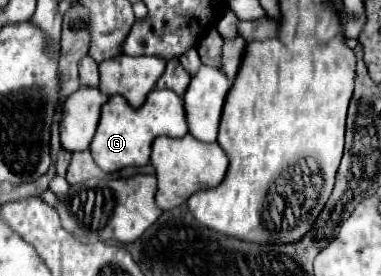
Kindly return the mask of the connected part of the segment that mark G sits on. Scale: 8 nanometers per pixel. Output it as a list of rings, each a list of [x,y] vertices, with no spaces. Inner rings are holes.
[[[154,88],[146,102],[140,108],[132,108],[124,96],[110,96],[108,102],[102,106],[102,116],[100,116],[100,124],[98,130],[94,134],[94,140],[90,144],[92,150],[92,158],[94,162],[104,170],[104,172],[116,172],[120,168],[126,166],[146,166],[150,162],[150,146],[154,142],[156,136],[172,136],[172,138],[180,138],[184,134],[188,134],[188,122],[186,122],[186,112],[184,112],[184,102],[178,94],[174,94],[172,90],[160,90]]]

